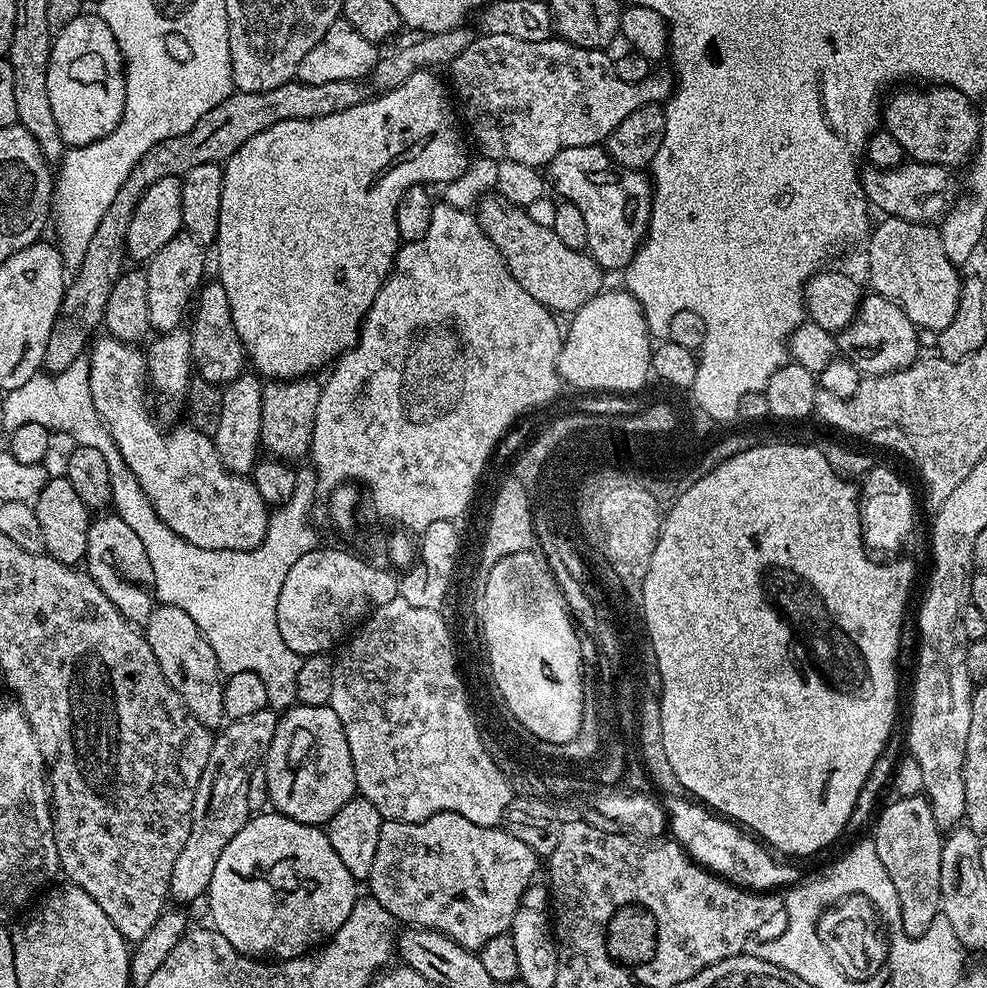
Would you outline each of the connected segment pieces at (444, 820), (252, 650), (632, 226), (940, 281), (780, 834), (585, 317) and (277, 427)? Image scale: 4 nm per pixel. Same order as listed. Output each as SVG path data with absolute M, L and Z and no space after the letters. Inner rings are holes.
M439 812L422 822L384 821L378 830L378 851L366 887L401 925L430 928L449 936L458 946L478 950L490 938L503 936L511 929L524 891L537 879L536 863L536 852L526 842L514 838L507 827L487 828L462 818L462 814Z
M125 461L120 464L108 465L110 466L110 486L112 487L111 507L114 509L115 515L120 516L122 522L126 522L126 526L130 526L130 530L134 530L134 534L138 534L142 546L146 546L146 558L150 558L155 599L160 604L178 606L178 610L186 610L186 614L190 614L190 618L194 618L194 622L198 625L198 630L202 630L206 642L210 642L210 650L214 650L214 658L218 658L218 666L221 673L228 676L233 676L239 672L258 674L258 678L262 678L262 682L266 686L266 698L268 699L269 708L273 710L287 710L293 707L297 703L295 684L298 682L298 672L302 658L297 652L290 650L290 646L286 646L286 638L282 638L282 630L278 630L278 594L282 594L282 582L286 582L286 574L290 574L290 569L294 567L294 562L298 562L298 558L302 558L302 554L310 554L310 550L318 547L316 532L312 529L312 507L316 504L316 492L318 493L315 471L308 466L305 466L304 469L301 467L297 471L294 498L290 498L290 502L279 505L269 515L266 538L262 538L262 542L254 550L202 550L202 546L194 546L190 542L183 540L178 534L174 534L174 530L170 530L170 526L166 526L166 522L162 522L162 518L158 518L158 514L150 500L146 498L142 486L138 486L138 478L134 478L134 474L128 469Z
M591 144L590 146L574 146L570 150L562 150L554 154L552 161L546 165L546 180L551 191L561 201L578 206L578 210L581 211L582 218L586 221L586 234L588 235L586 251L596 261L598 267L601 270L627 268L648 234L648 219L652 209L651 179L639 168L624 168L621 164L613 162L607 147Z
M884 216L881 224L871 229L867 237L868 244L868 280L872 283L871 291L875 295L894 302L910 318L917 329L924 328L931 334L938 334L950 326L954 320L954 310L958 308L958 294L962 272L955 264L951 264L946 258L946 250L942 250L942 238L939 227L928 222L915 220L903 220L897 216Z
M753 443L686 490L680 504L676 504L676 512L668 516L664 540L660 540L660 548L656 548L656 560L652 560L652 572L648 575L652 593L646 602L644 624L650 639L656 640L660 668L664 668L667 710L662 743L670 746L670 770L676 772L677 785L681 789L692 788L701 805L748 820L748 824L760 828L772 844L780 844L780 848L788 848L788 852L809 852L813 857L827 846L828 836L838 835L847 826L860 800L860 791L892 736L892 727L896 724L896 655L900 652L900 627L908 608L908 591L916 576L916 568L908 560L892 558L889 564L871 560L861 532L857 496L857 485L837 472L815 443Z
M601 290L571 317L572 325L566 328L556 366L560 369L560 378L565 385L573 384L576 388L605 388L608 392L636 392L647 380L650 380L654 340L648 335L642 306L631 292L608 291Z
M313 378L268 380L263 385L261 449L269 457L285 462L297 462L312 450L314 418L318 414L321 381Z

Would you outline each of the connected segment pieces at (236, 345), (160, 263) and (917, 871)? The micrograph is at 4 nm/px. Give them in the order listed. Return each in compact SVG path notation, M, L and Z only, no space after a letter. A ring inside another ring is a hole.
M218 282L207 284L199 289L194 300L194 311L190 316L192 362L199 379L227 386L239 376L245 375L246 353L238 338L238 330L234 330L234 318L230 314L230 301L226 298L226 290Z
M181 234L170 238L170 242L166 242L166 246L146 262L146 302L150 306L150 329L153 333L173 332L185 323L190 303L205 279L204 252L205 245L199 244L193 236Z
M922 794L919 796L901 796L893 799L893 804L888 804L880 812L880 817L876 820L876 836L874 843L878 850L878 858L882 858L882 866L886 866L886 874L890 874L890 882L894 882L894 890L898 890L898 906L902 910L902 926L908 936L921 936L930 930L936 916L941 915L940 888L939 888L939 871L942 869L942 848L944 841L942 839L942 830L936 825L934 814L930 810L930 802Z

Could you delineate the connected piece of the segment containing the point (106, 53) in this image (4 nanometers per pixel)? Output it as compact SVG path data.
M81 14L74 18L74 22L70 22L70 26L55 33L46 74L46 90L50 90L50 110L54 110L54 122L58 122L58 130L65 145L73 148L86 146L116 129L126 102L124 59L114 34L110 34L110 26L106 26L100 15Z

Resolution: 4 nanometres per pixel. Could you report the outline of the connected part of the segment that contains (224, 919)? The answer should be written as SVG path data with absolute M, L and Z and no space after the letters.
M264 810L248 819L246 826L242 826L242 830L238 830L238 834L234 834L234 838L230 838L226 850L222 850L222 858L218 858L218 866L214 866L214 878L210 878L206 893L208 912L212 915L211 927L220 932L222 938L226 938L226 942L230 942L230 946L234 946L234 950L238 950L244 956L271 958L276 962L293 960L295 956L300 956L300 940L308 940L308 932L312 932L312 912L318 907L316 884L332 884L335 880L348 882L352 880L352 875L350 870L346 870L342 858L338 858L338 854L334 854L334 846L330 846L330 838L323 827L314 824L303 824L297 820L292 820L289 816L281 816L275 810Z

